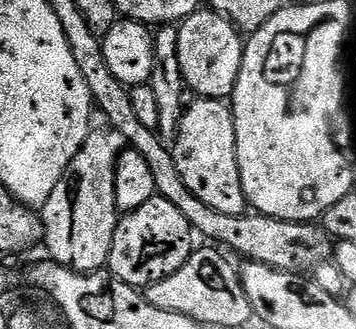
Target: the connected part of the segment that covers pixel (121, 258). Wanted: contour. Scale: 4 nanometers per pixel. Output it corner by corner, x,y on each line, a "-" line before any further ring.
160,195
152,197
143,207
124,214
115,227
115,235
111,239
111,251
107,262
108,272
127,283
132,289
144,291
150,285
159,283
187,263
189,256
195,252
195,230
187,223
183,211
175,207

